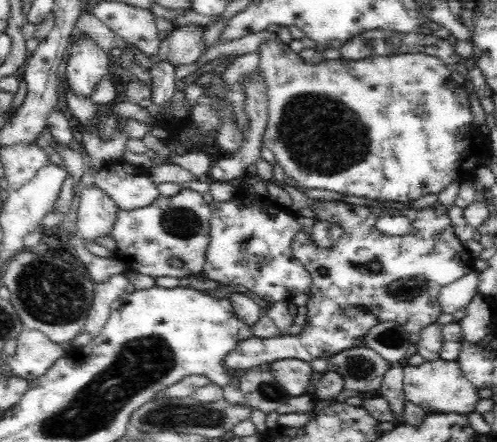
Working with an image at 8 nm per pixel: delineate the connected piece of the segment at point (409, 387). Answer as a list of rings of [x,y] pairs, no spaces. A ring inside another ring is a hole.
[[[405,361],[403,368],[404,399],[422,408],[428,414],[467,414],[474,410],[478,400],[475,388],[462,373],[458,362],[425,361],[420,366],[410,366]]]

